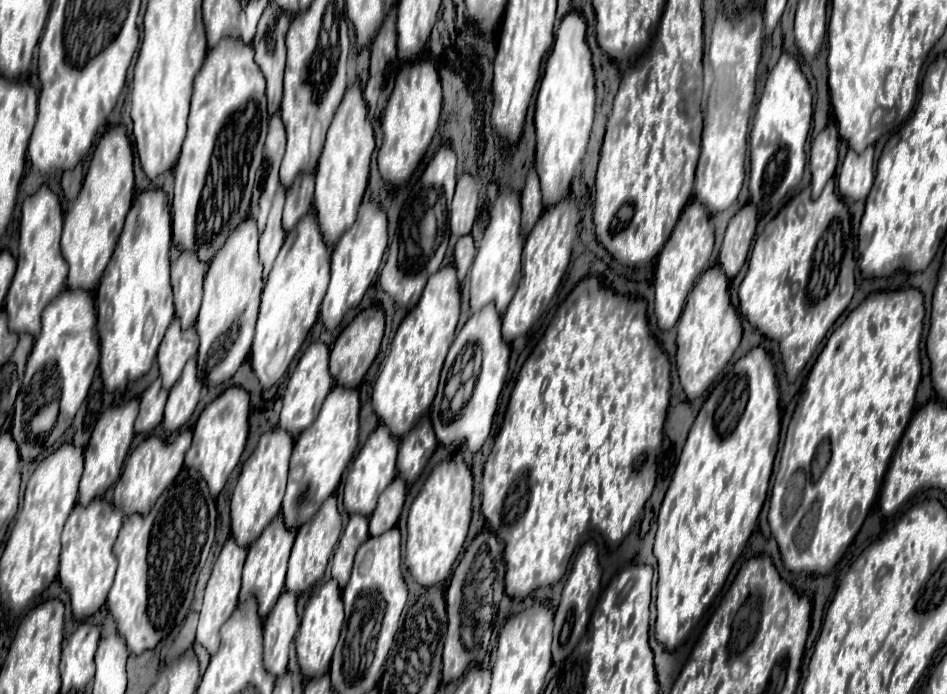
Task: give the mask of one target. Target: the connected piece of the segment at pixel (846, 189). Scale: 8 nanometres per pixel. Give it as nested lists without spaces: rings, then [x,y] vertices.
[[[870,146],[862,154],[848,150],[842,170],[838,188],[840,194],[852,200],[866,200],[872,184],[874,184],[874,148]]]

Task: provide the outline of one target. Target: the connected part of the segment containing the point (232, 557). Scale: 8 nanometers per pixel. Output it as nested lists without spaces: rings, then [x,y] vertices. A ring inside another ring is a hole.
[[[228,538],[228,542],[224,544],[214,568],[212,568],[212,576],[208,580],[206,586],[206,594],[204,594],[204,606],[200,612],[200,622],[198,622],[198,634],[196,634],[196,642],[202,644],[206,648],[206,652],[212,656],[218,652],[220,648],[220,626],[232,616],[232,612],[238,606],[238,592],[240,592],[240,578],[242,578],[242,566],[246,560],[246,548],[238,546],[232,538]]]

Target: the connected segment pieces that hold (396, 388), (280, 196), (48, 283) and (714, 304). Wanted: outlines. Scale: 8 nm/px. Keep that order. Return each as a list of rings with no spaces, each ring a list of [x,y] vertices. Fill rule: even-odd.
[[[446,266],[440,268],[436,276],[430,276],[418,306],[410,310],[410,314],[400,324],[392,342],[390,356],[384,360],[382,372],[374,384],[374,412],[396,438],[404,438],[412,430],[412,426],[422,418],[422,414],[432,406],[440,382],[440,370],[454,340],[458,316],[460,286],[456,280],[456,268]]]
[[[280,186],[278,194],[276,194],[276,200],[272,204],[272,212],[268,216],[268,224],[266,224],[266,230],[260,234],[260,258],[262,258],[262,264],[264,264],[264,280],[268,278],[268,272],[282,248],[282,242],[284,242],[284,230],[282,230],[282,208],[284,208],[284,188]]]
[[[42,186],[34,196],[24,200],[22,222],[20,222],[20,246],[18,246],[18,268],[12,286],[6,296],[6,312],[10,330],[16,334],[40,334],[42,310],[64,290],[68,276],[68,262],[60,252],[60,232],[64,226],[64,214],[58,196]]]
[[[712,266],[696,282],[694,290],[688,294],[686,308],[678,320],[678,376],[684,392],[690,400],[700,398],[710,384],[718,378],[724,366],[734,356],[742,340],[742,324],[734,306],[730,304],[728,278],[720,266]]]

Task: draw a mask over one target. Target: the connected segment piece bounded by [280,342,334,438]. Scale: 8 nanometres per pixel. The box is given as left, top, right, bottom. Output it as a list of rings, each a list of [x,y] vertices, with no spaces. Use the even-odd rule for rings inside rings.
[[[312,342],[306,348],[306,352],[302,354],[302,358],[298,360],[298,364],[288,380],[288,388],[284,394],[284,408],[280,414],[280,428],[284,428],[292,438],[300,436],[300,432],[304,428],[308,428],[312,424],[312,420],[316,420],[326,394],[334,386],[334,380],[328,372],[328,356],[330,356],[330,348],[326,344]]]

